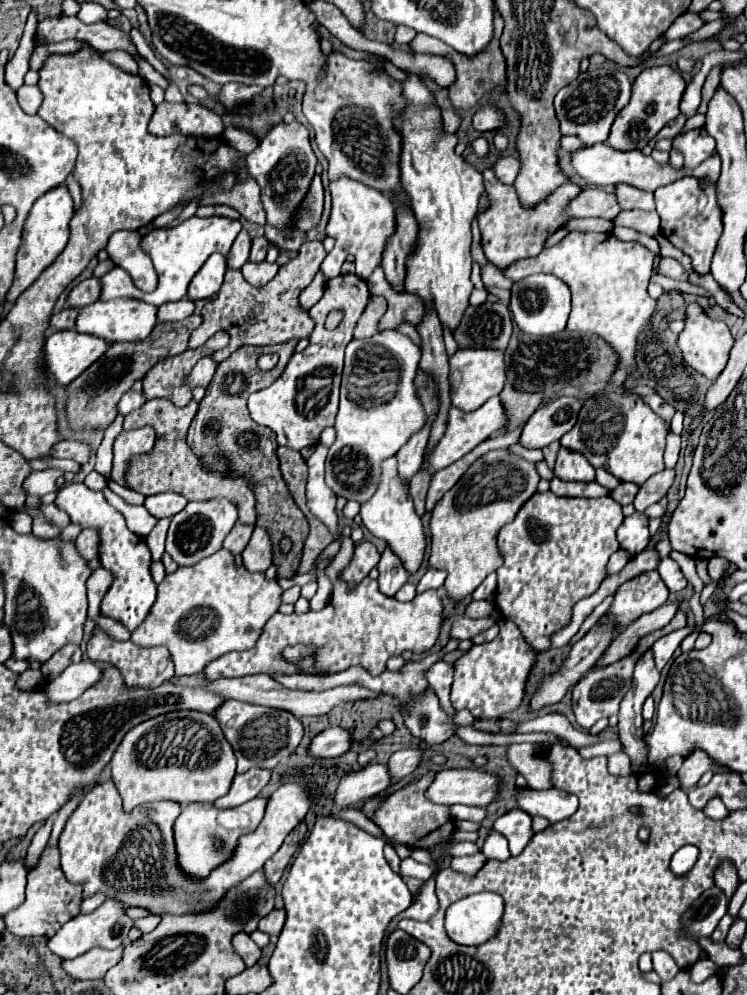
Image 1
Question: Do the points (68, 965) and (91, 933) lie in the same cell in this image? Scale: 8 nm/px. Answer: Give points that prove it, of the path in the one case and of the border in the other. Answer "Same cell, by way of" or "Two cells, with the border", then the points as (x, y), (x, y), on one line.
Two cells, with the border (63, 960), (75, 959), (96, 947), (114, 950), (124, 946)

